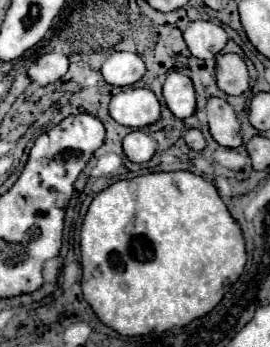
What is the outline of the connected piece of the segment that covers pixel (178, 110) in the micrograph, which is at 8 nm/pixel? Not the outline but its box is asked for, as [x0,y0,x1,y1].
[162,73,196,119]

